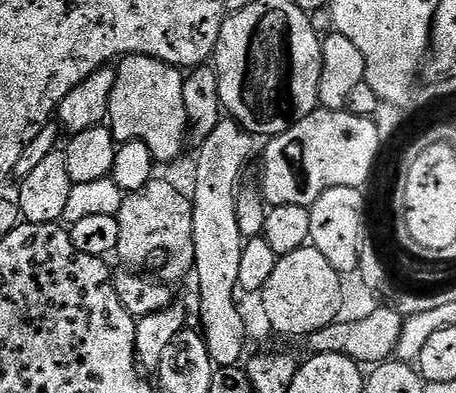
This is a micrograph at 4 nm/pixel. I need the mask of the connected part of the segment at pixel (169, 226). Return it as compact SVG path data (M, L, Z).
M154 178L139 190L128 193L121 201L121 209L117 211L116 218L119 222L119 246L116 255L126 269L136 270L141 274L148 274L158 282L174 282L181 280L185 275L194 271L195 241L192 234L193 201L185 196L169 180Z

